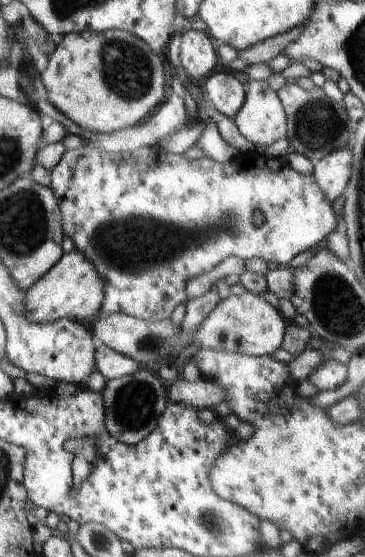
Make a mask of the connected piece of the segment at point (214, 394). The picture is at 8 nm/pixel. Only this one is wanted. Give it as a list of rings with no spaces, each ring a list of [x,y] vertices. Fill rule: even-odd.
[[[202,377],[195,382],[187,382],[182,378],[174,380],[167,390],[167,397],[170,402],[184,404],[195,410],[214,409],[216,405],[227,399],[226,391]]]

